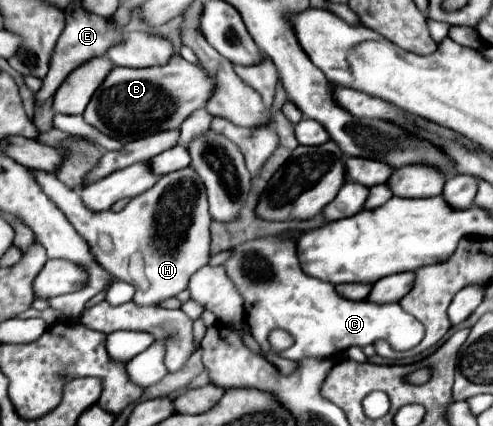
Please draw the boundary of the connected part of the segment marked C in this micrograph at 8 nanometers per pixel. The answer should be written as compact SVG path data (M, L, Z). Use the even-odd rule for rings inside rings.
M261 237L261 239L249 241L249 243L243 243L237 249L233 249L233 255L225 263L225 269L227 269L227 275L233 279L235 287L239 289L239 293L243 295L245 319L251 327L252 337L263 349L263 353L269 353L267 337L273 329L285 329L293 335L295 343L289 349L279 353L279 357L293 359L293 361L299 361L303 357L331 357L353 345L359 345L359 347L371 345L377 339L385 339L393 349L405 351L423 339L423 325L413 315L405 313L399 303L371 303L367 299L365 301L347 301L345 297L341 297L335 291L333 285L329 285L325 281L317 281L313 277L305 277L301 273L299 261L297 261L295 243L289 239L283 241L281 237ZM275 295L277 295L277 307L267 307L267 303L271 299L275 299Z

